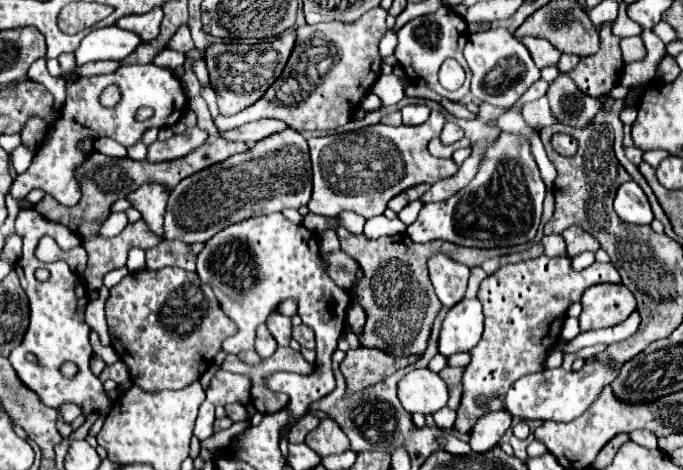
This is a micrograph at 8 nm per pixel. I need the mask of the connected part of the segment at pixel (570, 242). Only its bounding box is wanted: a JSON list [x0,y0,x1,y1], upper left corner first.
[562,226,600,258]

